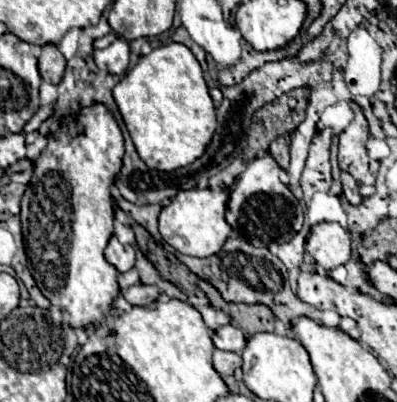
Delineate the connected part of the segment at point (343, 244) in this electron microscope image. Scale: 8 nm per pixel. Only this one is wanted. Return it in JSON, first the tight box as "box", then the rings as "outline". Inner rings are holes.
{"box":[307,222,351,270],"outline":[[[337,222],[315,224],[307,238],[307,252],[325,270],[333,270],[351,258],[351,236]]]}

